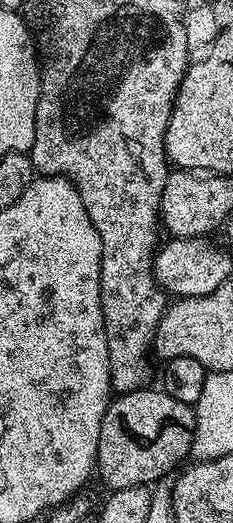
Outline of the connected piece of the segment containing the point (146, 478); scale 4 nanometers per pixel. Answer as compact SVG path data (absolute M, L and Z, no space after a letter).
M154 389L118 394L104 412L96 474L111 491L157 484L167 477L173 466L181 467L191 457L194 406L176 400L165 389Z

